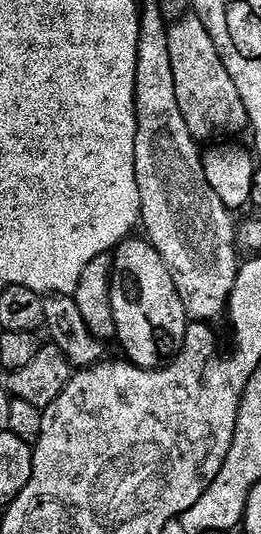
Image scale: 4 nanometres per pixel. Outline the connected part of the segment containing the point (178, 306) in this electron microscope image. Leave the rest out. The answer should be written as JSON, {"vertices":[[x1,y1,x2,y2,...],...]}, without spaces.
{"vertices":[[135,239,124,240,113,252,111,301,115,335,132,363,141,368,157,368,179,355,189,317,171,267,149,239]]}

